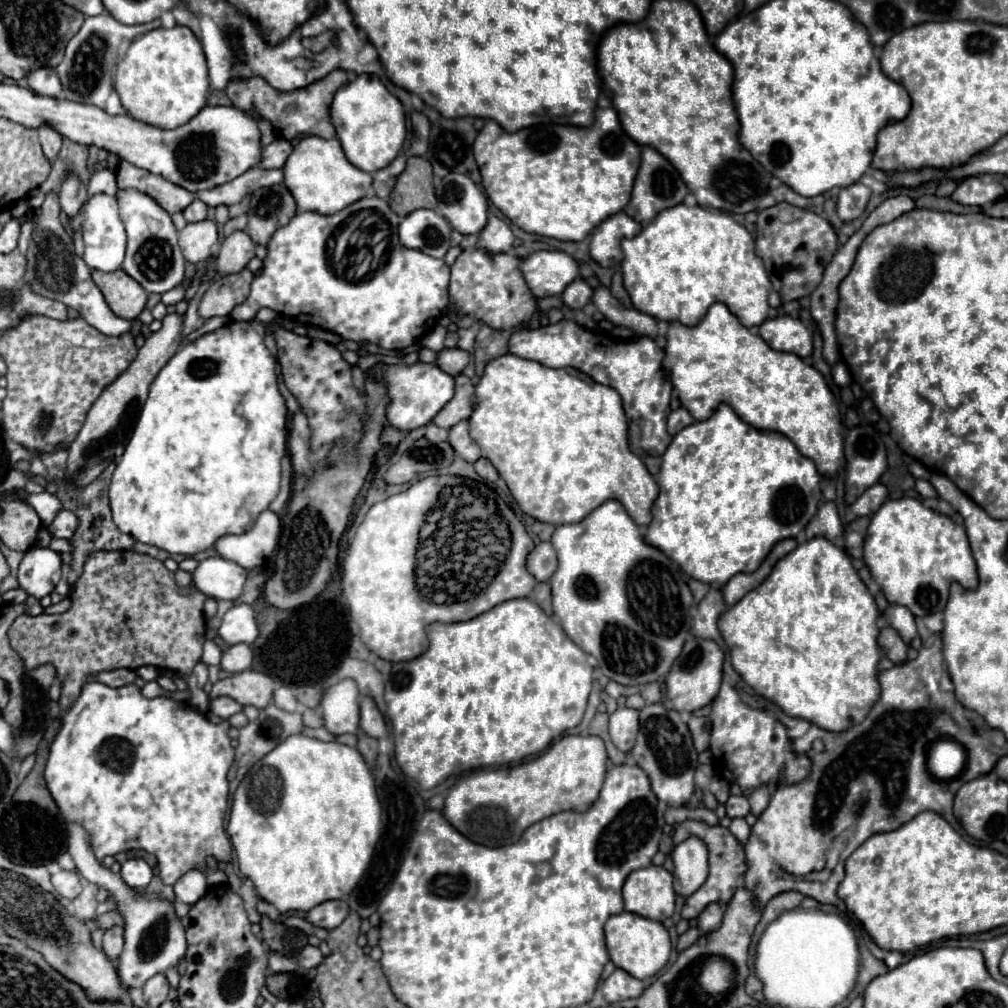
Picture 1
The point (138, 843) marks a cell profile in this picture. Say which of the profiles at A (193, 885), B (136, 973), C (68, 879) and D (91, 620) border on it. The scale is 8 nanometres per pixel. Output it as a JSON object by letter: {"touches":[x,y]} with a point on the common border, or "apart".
{"A":{"touches":[188,871]},"B":{"touches":[88,836]},"C":"apart","D":{"touches":[79,695]}}

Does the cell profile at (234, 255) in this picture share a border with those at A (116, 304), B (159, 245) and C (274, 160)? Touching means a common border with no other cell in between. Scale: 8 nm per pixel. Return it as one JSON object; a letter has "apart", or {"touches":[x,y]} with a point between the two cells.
{"A":"apart","B":"apart","C":"apart"}

